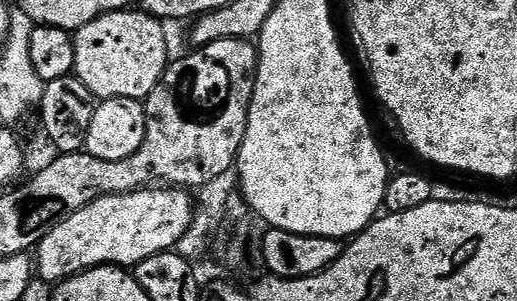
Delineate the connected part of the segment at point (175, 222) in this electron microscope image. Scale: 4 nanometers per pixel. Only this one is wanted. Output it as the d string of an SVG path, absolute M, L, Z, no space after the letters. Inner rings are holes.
M149 187L94 199L49 231L34 250L34 269L44 281L59 283L99 265L135 267L150 255L177 248L194 214L193 194L175 187Z

